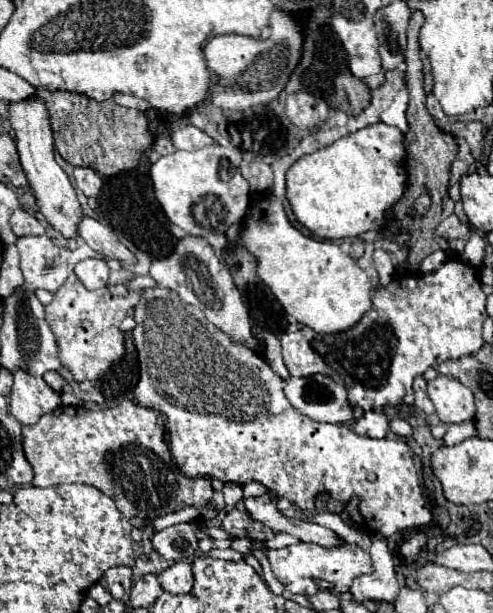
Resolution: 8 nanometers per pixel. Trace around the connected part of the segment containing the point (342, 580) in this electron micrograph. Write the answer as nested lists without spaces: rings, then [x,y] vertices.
[[[299,542],[299,544],[289,546],[289,548],[267,550],[267,558],[269,558],[269,564],[273,568],[273,574],[283,582],[283,586],[289,592],[295,592],[295,594],[313,594],[313,592],[317,592],[319,586],[313,582],[315,578],[325,578],[325,580],[333,582],[335,592],[347,592],[349,586],[351,586],[351,580],[355,576],[371,572],[369,554],[363,552],[355,544],[345,544],[345,546],[339,546],[339,548],[323,548],[323,546],[317,546],[317,544]]]

